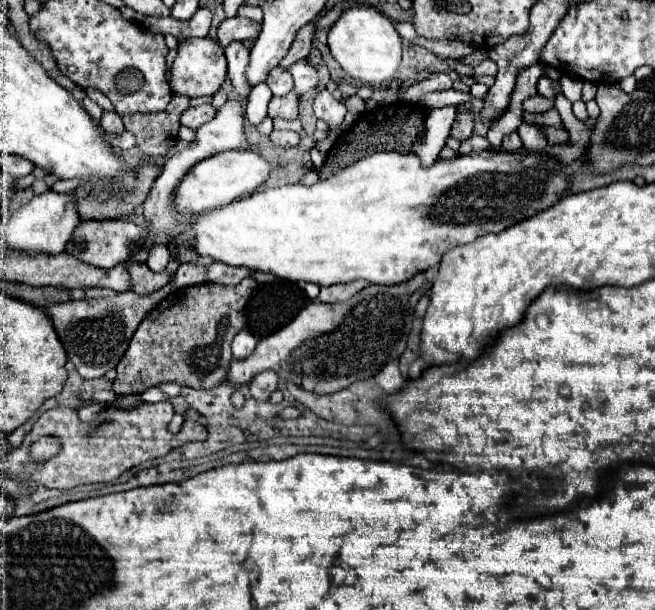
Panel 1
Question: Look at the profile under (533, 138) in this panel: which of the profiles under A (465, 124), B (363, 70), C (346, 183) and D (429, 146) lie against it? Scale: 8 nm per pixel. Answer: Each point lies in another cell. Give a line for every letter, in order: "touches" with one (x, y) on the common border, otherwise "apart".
A: apart
B: apart
C: touches (532, 150)
D: apart

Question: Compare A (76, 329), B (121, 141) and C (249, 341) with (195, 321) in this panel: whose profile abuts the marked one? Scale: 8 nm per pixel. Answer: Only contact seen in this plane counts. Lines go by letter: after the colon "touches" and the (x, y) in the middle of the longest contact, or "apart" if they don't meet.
A: touches (149, 313)
B: apart
C: touches (232, 341)

